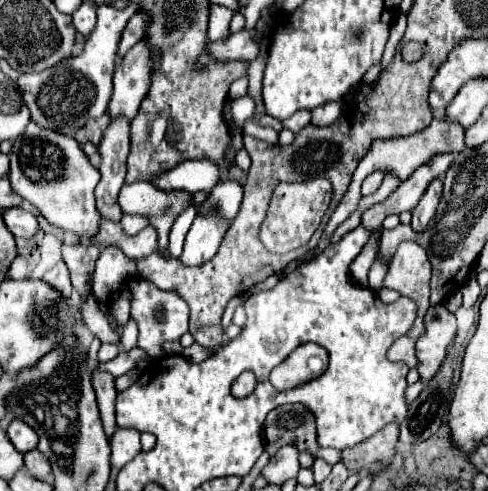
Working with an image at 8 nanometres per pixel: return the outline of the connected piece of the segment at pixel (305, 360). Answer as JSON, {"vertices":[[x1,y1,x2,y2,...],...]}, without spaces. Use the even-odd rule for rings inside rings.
{"vertices":[[306,343,300,345,282,365,278,365,270,373,270,381,278,391,284,391,322,375,326,371,326,365,328,365,326,349,314,343]]}

